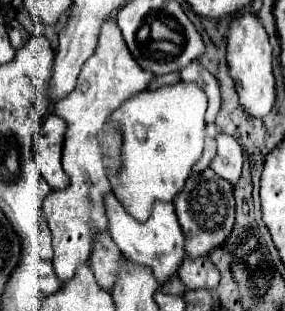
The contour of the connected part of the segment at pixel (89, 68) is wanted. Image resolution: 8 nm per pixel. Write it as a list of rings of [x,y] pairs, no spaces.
[[[111,19],[101,27],[99,45],[95,53],[85,61],[79,81],[71,93],[57,99],[51,113],[67,121],[65,145],[63,145],[63,167],[71,177],[71,183],[61,191],[51,191],[45,197],[45,219],[53,233],[53,267],[57,277],[65,283],[71,281],[75,269],[89,263],[93,251],[93,235],[109,229],[105,213],[105,195],[113,191],[107,171],[117,167],[117,145],[121,137],[113,133],[111,115],[135,93],[149,87],[153,75],[133,61],[117,23]]]

